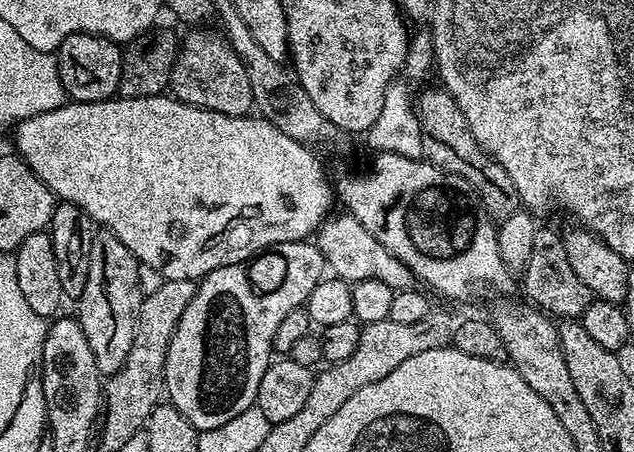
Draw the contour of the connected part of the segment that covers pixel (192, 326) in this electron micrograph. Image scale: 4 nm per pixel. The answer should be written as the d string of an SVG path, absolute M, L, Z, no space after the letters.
M311 240L282 242L278 248L272 249L270 252L256 254L249 262L229 264L225 268L217 268L213 272L206 274L196 285L193 300L189 300L185 312L181 312L181 320L169 340L169 352L165 356L165 368L163 369L163 385L170 405L177 407L181 412L181 416L189 419L195 426L195 429L200 432L221 428L221 424L227 423L228 420L233 420L233 416L241 416L241 412L245 412L251 406L254 406L255 397L257 396L257 384L261 384L261 376L265 376L265 368L270 366L273 361L271 341L277 332L278 326L281 324L281 320L285 320L286 314L293 312L293 308L303 306L306 303L309 292L313 292L313 288L317 288L317 284L320 278L324 277L324 274L325 263L322 252L319 251L316 243Z

